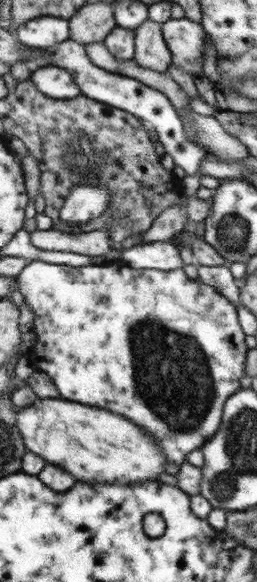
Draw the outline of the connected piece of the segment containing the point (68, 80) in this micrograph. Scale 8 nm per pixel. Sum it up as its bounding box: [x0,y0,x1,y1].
[32,65,83,99]

